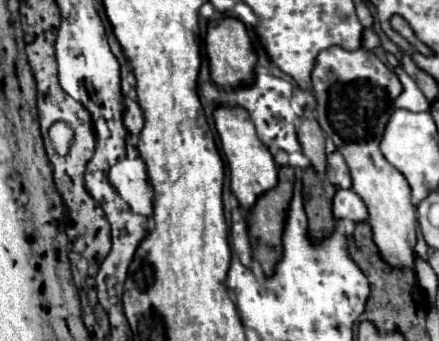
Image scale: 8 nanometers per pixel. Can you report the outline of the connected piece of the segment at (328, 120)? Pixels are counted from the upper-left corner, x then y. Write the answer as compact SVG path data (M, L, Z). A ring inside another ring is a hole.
M331 46L317 56L311 78L317 98L317 120L323 132L335 142L335 148L343 154L351 170L353 190L367 204L373 240L381 252L381 258L391 268L415 270L413 256L417 242L417 220L411 204L409 184L379 150L385 124L393 112L393 100L401 92L401 82L397 80L395 72L389 70L373 52L365 48L349 52L339 46Z

